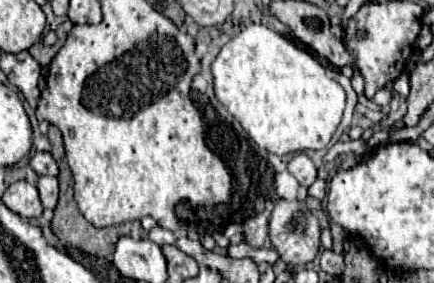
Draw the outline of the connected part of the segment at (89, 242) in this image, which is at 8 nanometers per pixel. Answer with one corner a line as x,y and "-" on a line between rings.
51,125
49,127
49,133
47,133
53,149
51,149
51,155
55,161
59,161
59,189
61,189
61,195
59,195
59,203
57,203
57,209
55,209
55,217
51,221
51,229
53,233
59,237
59,241
63,241
65,245
71,245
75,249
81,249
85,253
91,253
91,255
97,255
97,257
107,257
109,253
113,253
115,249
115,243
119,237
123,235
133,235
133,229
139,227
135,223
123,223
123,225
113,225
113,227
103,227
103,229
97,229
93,227
89,221
85,221
85,217
79,213
77,209
77,203
73,199
73,175
71,175
71,169
67,167
65,163
65,149
63,149
63,139
61,139
61,131
57,125

